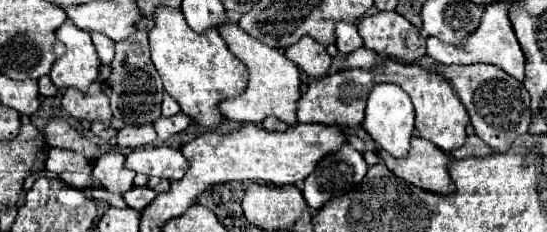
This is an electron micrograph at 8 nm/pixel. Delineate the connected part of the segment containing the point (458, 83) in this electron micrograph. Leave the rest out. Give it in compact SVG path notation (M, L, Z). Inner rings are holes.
M422 56L410 64L416 64L420 68L432 70L446 78L446 82L454 88L456 96L460 96L460 102L470 114L470 122L474 126L474 132L496 152L504 152L512 146L512 142L528 132L530 124L530 94L526 92L524 84L508 76L496 66L490 64L470 64L470 66L446 66L430 60L430 56Z

